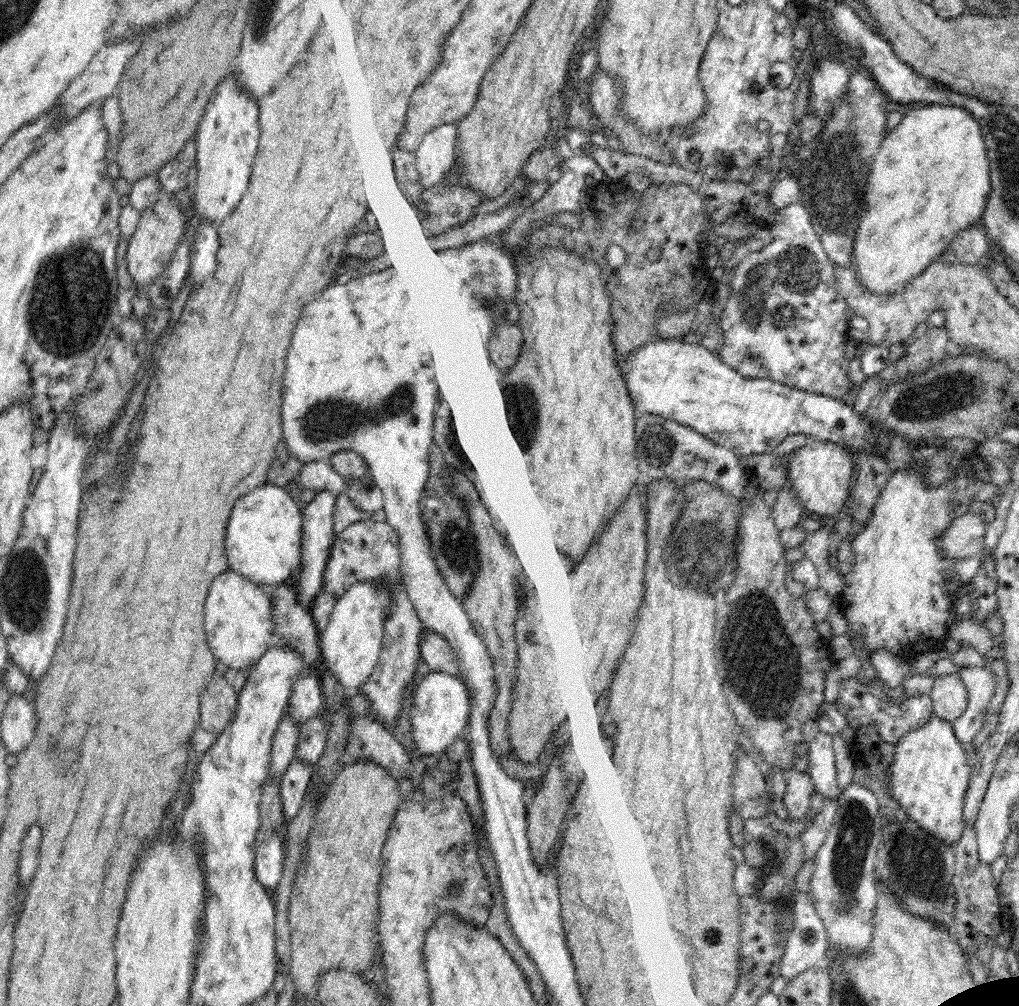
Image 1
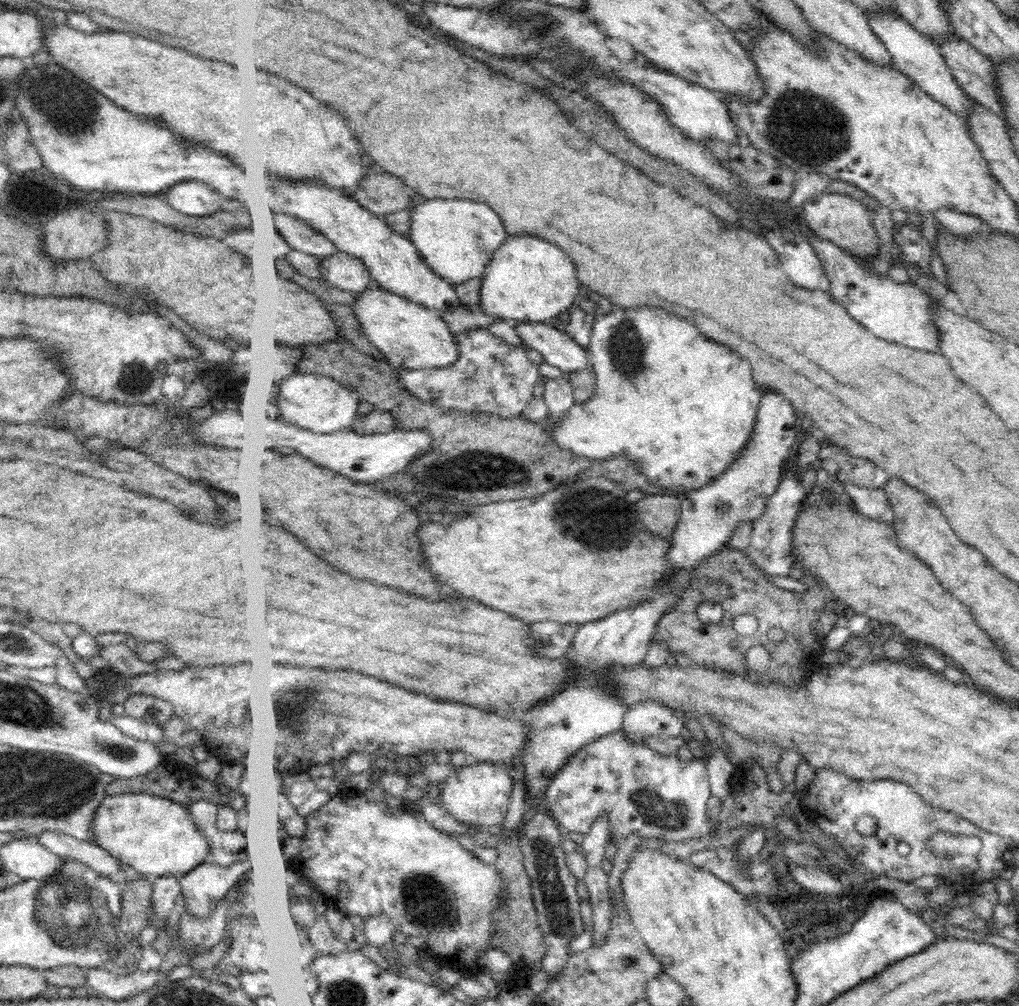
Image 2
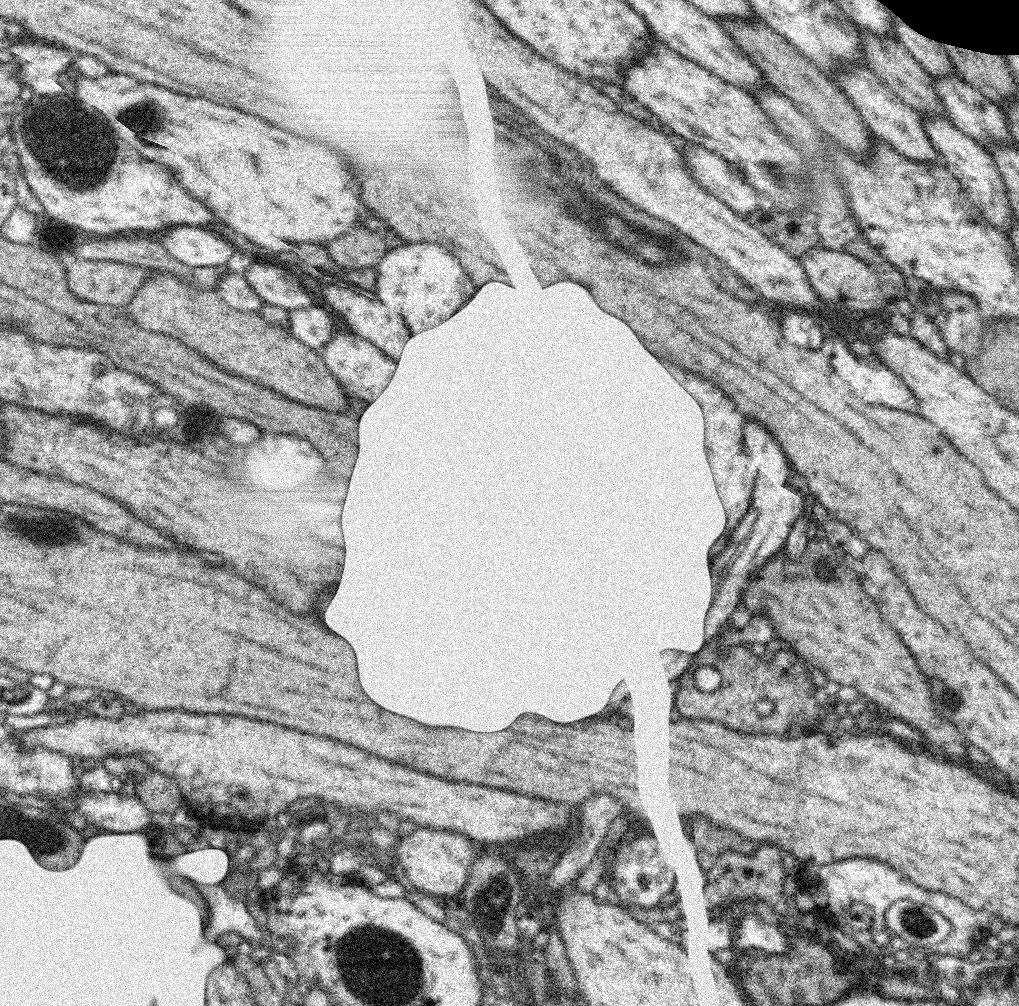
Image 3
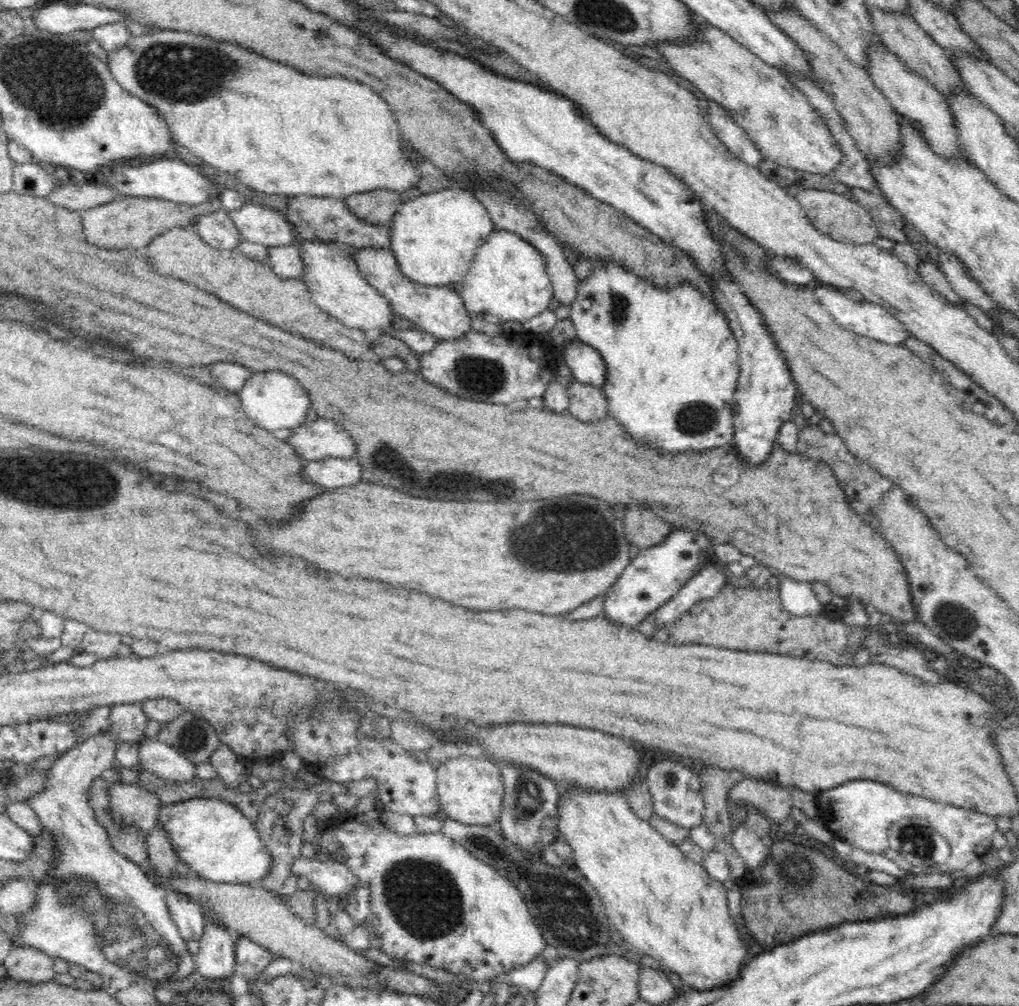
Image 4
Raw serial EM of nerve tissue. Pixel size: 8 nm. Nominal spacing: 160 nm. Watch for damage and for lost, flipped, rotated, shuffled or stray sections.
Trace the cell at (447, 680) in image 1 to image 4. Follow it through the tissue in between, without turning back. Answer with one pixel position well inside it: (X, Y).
(274, 401)

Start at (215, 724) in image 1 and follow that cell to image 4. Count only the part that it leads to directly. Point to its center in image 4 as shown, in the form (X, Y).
(374, 207)

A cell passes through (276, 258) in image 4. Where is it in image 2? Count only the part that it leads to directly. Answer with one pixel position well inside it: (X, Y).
(340, 270)

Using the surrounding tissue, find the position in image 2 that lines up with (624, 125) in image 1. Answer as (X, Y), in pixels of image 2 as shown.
(860, 690)

